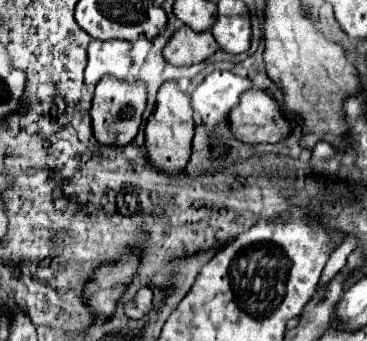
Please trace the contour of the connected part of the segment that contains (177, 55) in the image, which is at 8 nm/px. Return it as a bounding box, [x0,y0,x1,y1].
[163,27,219,65]

